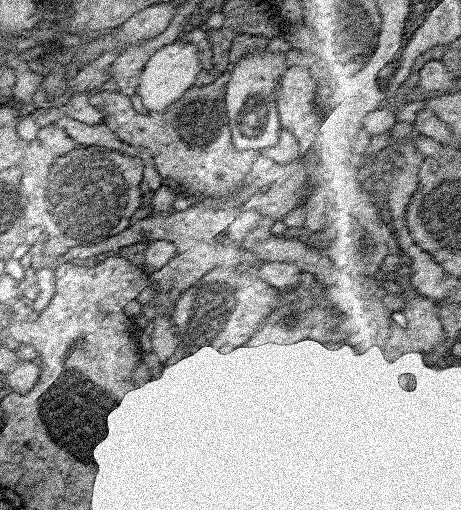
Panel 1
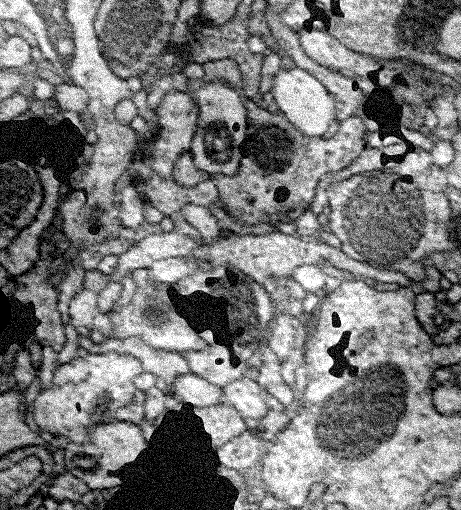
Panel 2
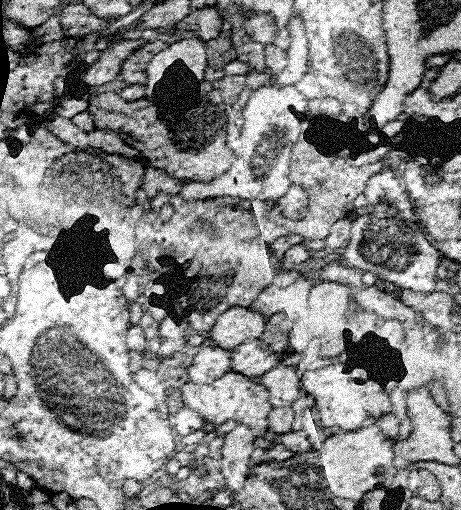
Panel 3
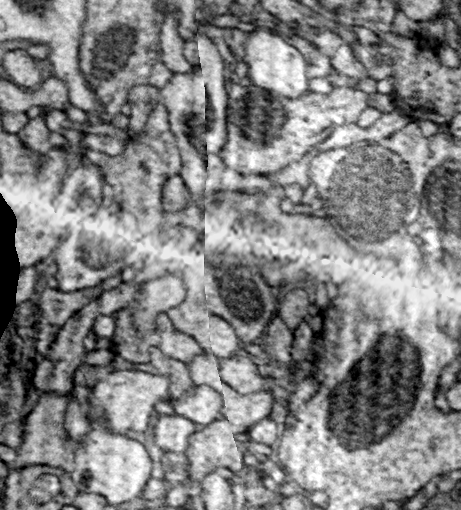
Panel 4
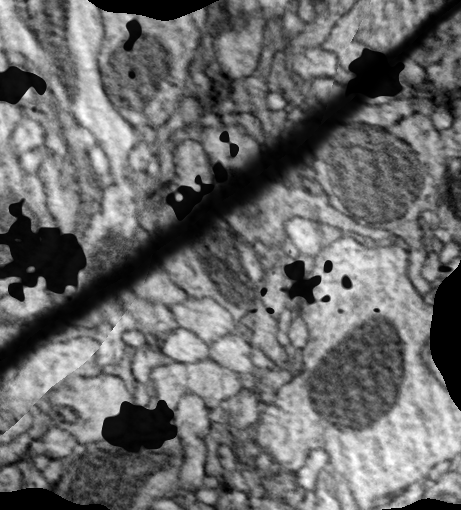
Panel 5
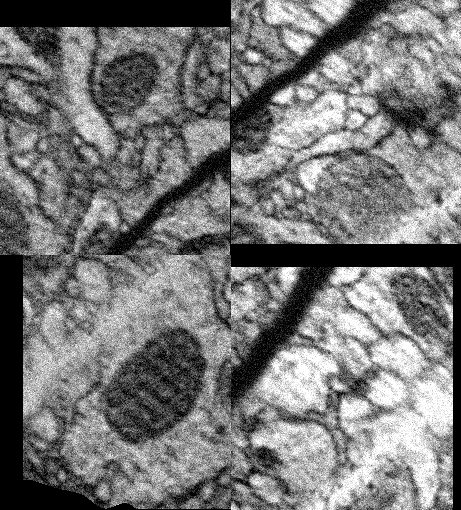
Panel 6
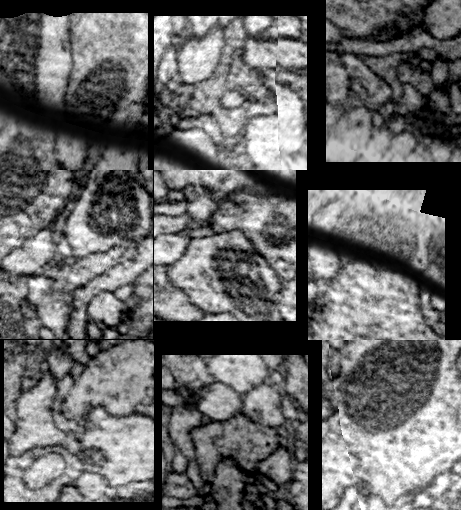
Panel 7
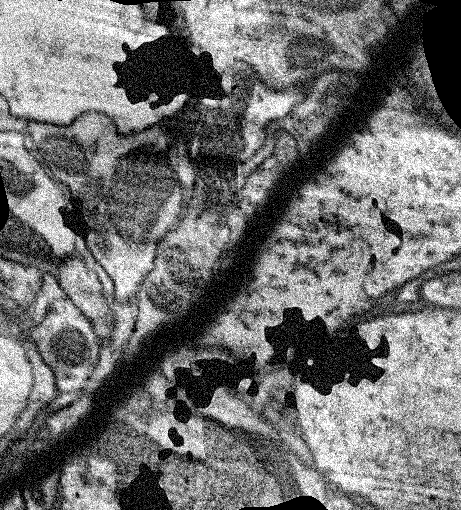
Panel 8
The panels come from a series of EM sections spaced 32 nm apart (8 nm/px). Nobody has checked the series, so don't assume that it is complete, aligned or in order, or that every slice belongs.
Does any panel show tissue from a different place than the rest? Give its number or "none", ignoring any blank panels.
8

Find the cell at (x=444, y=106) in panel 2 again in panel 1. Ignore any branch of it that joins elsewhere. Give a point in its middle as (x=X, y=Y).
(x=27, y=83)

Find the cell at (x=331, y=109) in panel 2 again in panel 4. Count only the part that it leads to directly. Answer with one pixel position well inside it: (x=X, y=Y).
(x=272, y=65)

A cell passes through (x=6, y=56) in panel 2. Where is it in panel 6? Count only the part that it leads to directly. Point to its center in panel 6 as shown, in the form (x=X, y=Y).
(x=18, y=93)

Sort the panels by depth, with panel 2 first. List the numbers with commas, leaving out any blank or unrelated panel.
2, 1, 5, 7, 6, 3, 4

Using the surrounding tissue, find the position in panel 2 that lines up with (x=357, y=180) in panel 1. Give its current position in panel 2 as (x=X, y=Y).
(x=90, y=155)

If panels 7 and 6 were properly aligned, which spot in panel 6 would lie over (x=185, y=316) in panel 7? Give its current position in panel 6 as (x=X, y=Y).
(x=366, y=338)

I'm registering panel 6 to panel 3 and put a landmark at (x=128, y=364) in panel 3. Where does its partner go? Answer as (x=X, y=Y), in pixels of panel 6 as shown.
(x=101, y=364)

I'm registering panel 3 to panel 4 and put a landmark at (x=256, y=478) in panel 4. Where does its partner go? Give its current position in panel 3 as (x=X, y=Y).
(x=195, y=468)

